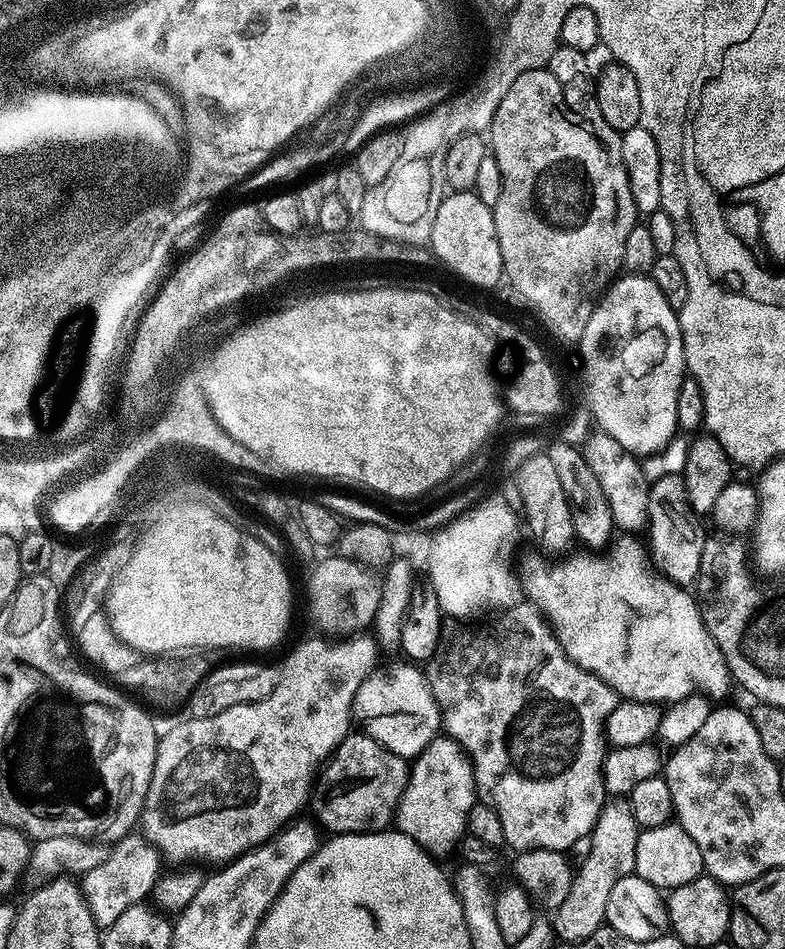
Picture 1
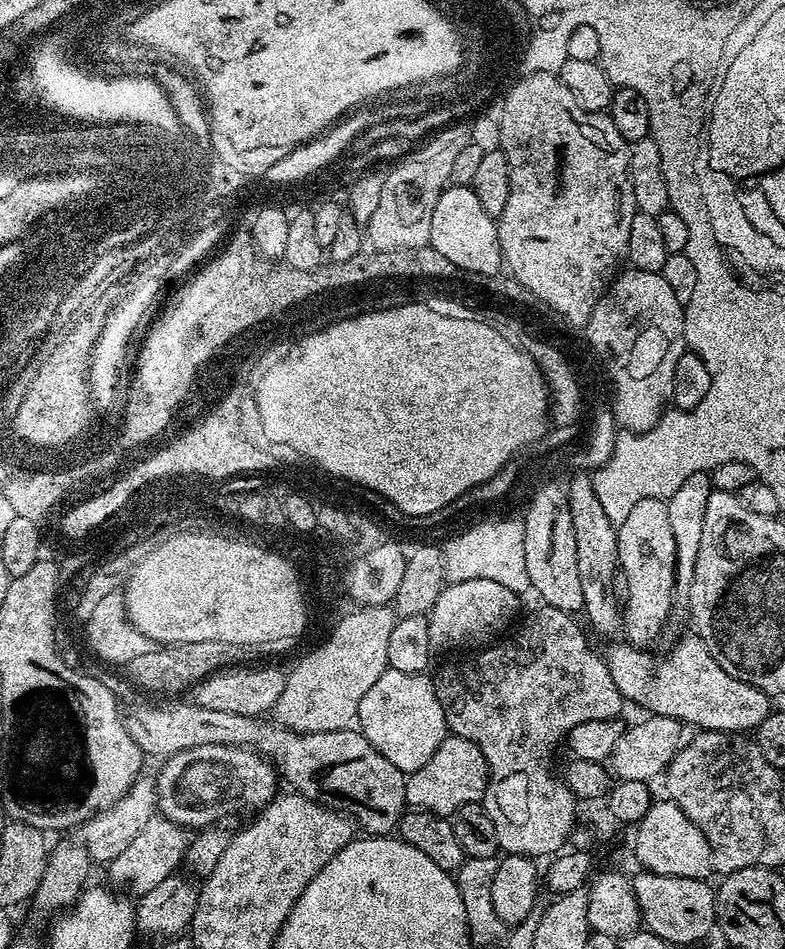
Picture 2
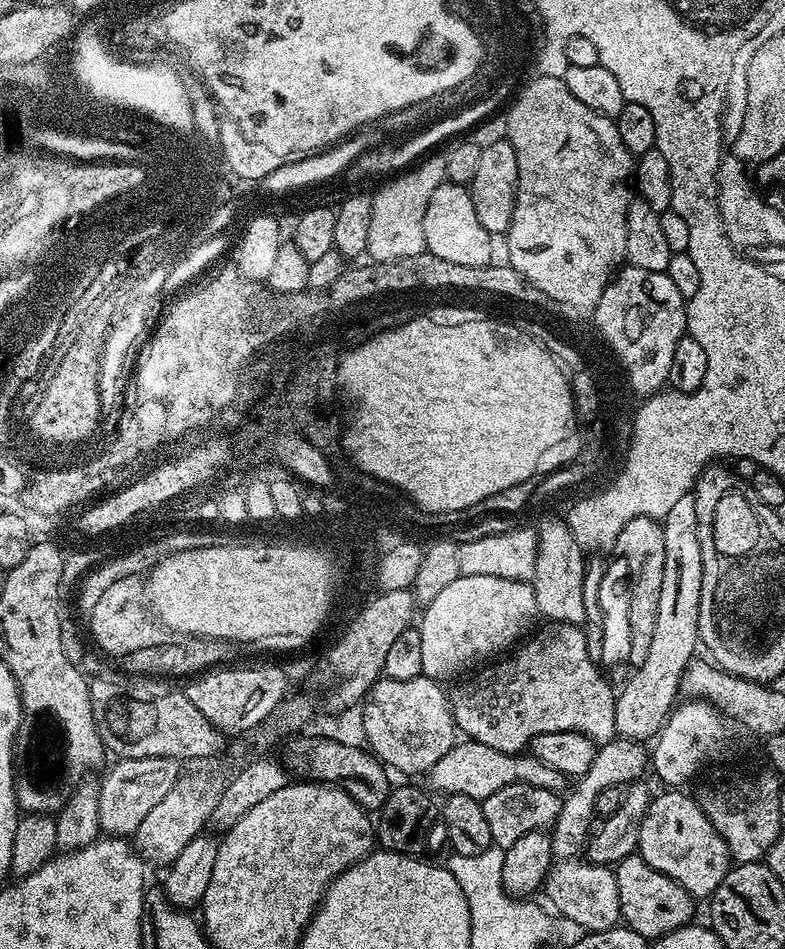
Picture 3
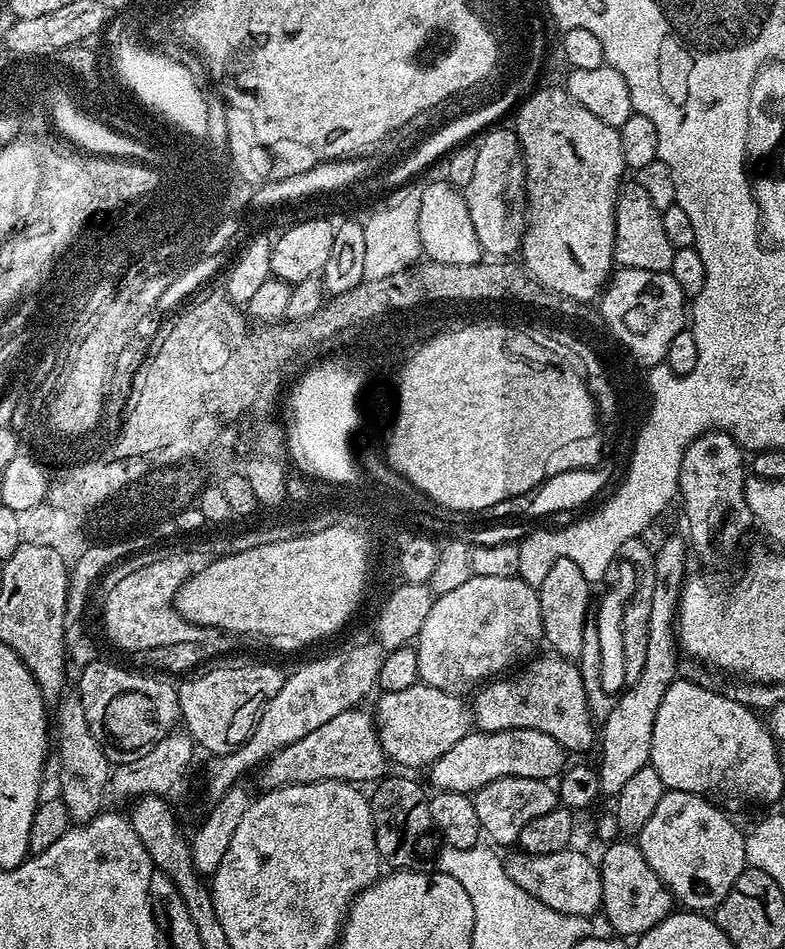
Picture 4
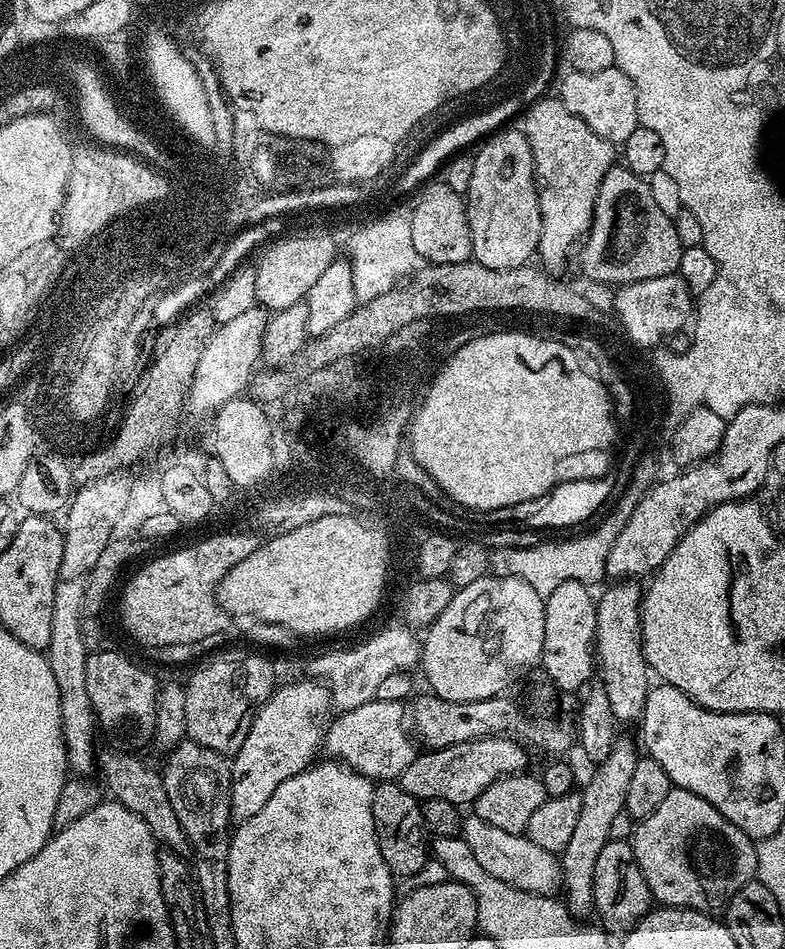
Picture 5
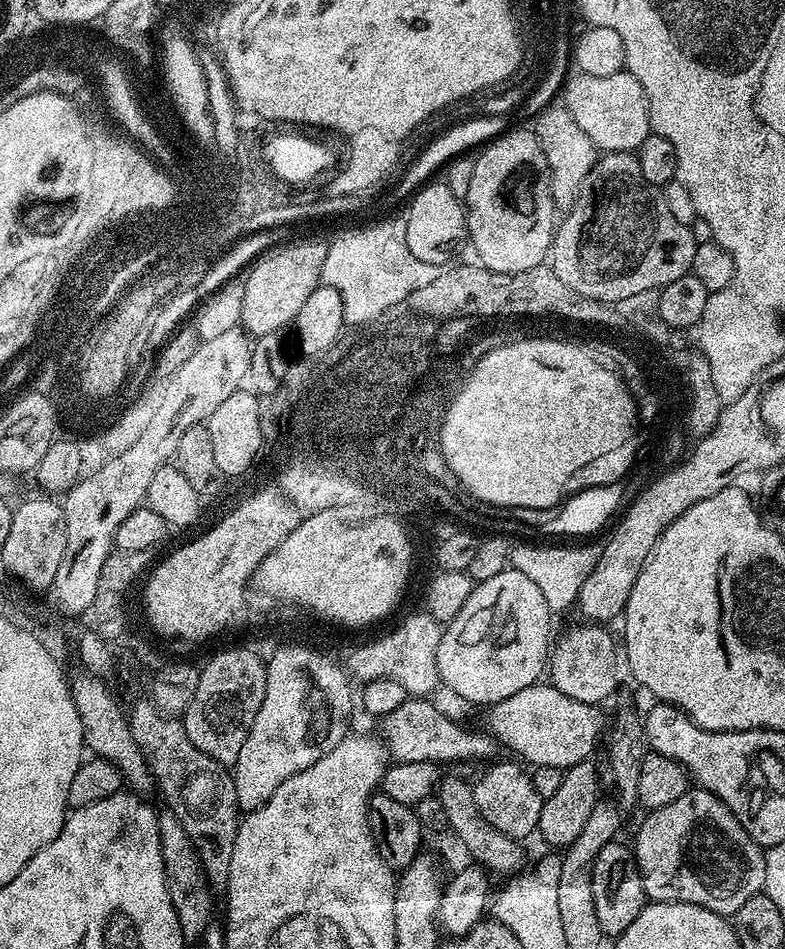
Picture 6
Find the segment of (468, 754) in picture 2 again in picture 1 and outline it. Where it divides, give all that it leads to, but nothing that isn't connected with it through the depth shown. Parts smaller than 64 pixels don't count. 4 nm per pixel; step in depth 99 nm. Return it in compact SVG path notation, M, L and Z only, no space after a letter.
M431 740L411 761L406 790L396 808L395 827L418 842L425 852L440 858L460 835L465 835L470 810L478 803L472 763L457 740Z

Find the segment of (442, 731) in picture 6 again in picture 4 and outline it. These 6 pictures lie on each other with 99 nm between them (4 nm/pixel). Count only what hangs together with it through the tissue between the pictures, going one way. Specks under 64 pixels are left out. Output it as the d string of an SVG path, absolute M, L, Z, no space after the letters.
M357 706L338 714L338 718L330 718L330 722L318 726L318 730L310 730L306 738L298 738L298 742L290 742L285 748L278 749L269 756L262 765L264 773L260 776L260 788L271 790L285 788L295 784L309 784L323 780L342 780L345 782L361 782L384 779L390 768L390 761L384 755L380 738L376 734L376 722L371 711L363 712Z

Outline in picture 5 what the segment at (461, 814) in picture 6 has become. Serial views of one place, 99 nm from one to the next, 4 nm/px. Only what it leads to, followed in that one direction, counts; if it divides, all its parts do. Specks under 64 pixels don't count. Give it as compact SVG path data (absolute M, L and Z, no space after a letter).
M468 814L462 820L462 838L466 846L470 846L470 854L478 858L478 866L482 866L486 873L492 874L499 881L534 895L552 896L561 891L559 855L542 850L542 846L530 842L528 835L498 830L498 826L490 826L490 822L475 814Z

